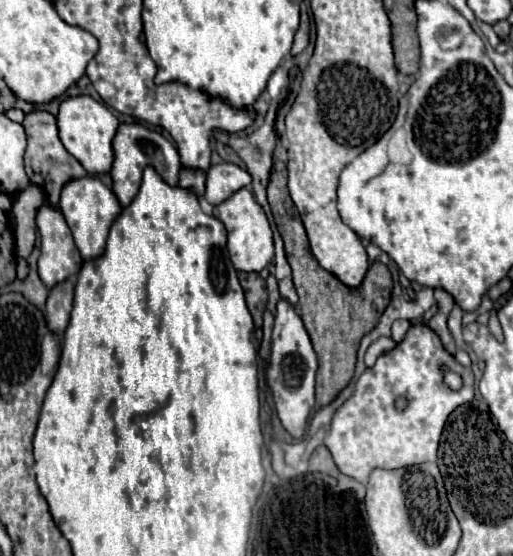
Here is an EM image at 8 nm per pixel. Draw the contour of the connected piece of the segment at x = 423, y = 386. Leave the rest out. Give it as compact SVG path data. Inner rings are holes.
M413 324L403 342L381 354L375 366L359 376L353 396L339 406L331 420L325 446L339 470L361 484L367 484L375 468L395 470L435 462L443 426L459 404L473 400L473 382L473 370L461 366L427 324ZM445 368L463 378L461 390L445 386ZM399 398L407 400L405 408L397 406Z

